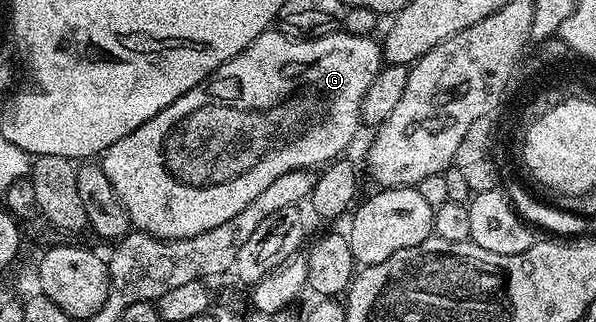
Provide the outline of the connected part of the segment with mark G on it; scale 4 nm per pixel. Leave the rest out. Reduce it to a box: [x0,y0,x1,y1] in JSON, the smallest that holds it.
[101,29,384,239]

